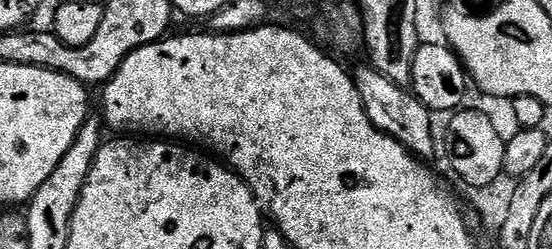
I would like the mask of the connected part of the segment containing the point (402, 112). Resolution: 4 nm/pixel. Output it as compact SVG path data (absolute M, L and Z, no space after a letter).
M366 67L355 73L357 90L361 96L363 107L367 111L367 119L380 133L395 139L415 157L429 159L433 153L433 121L434 114L429 112L419 99L414 97L408 88L391 83L378 69Z

